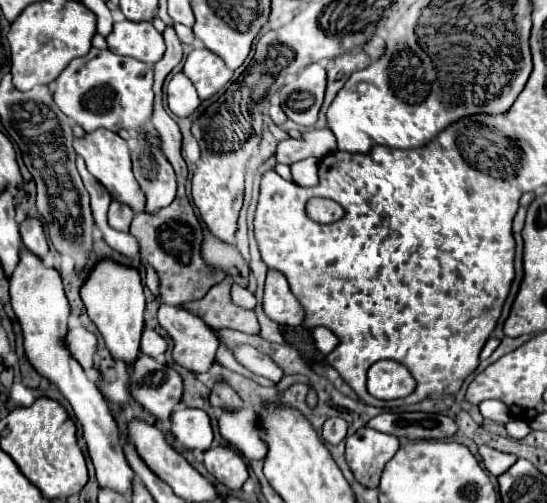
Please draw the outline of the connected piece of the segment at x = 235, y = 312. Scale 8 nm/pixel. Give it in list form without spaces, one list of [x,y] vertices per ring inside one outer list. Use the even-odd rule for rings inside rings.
[[[230,280],[220,282],[218,286],[210,288],[210,292],[204,298],[194,300],[194,302],[186,302],[184,306],[192,314],[200,316],[214,330],[234,328],[234,330],[240,330],[240,332],[246,332],[246,334],[258,334],[260,332],[256,312],[232,304]]]

